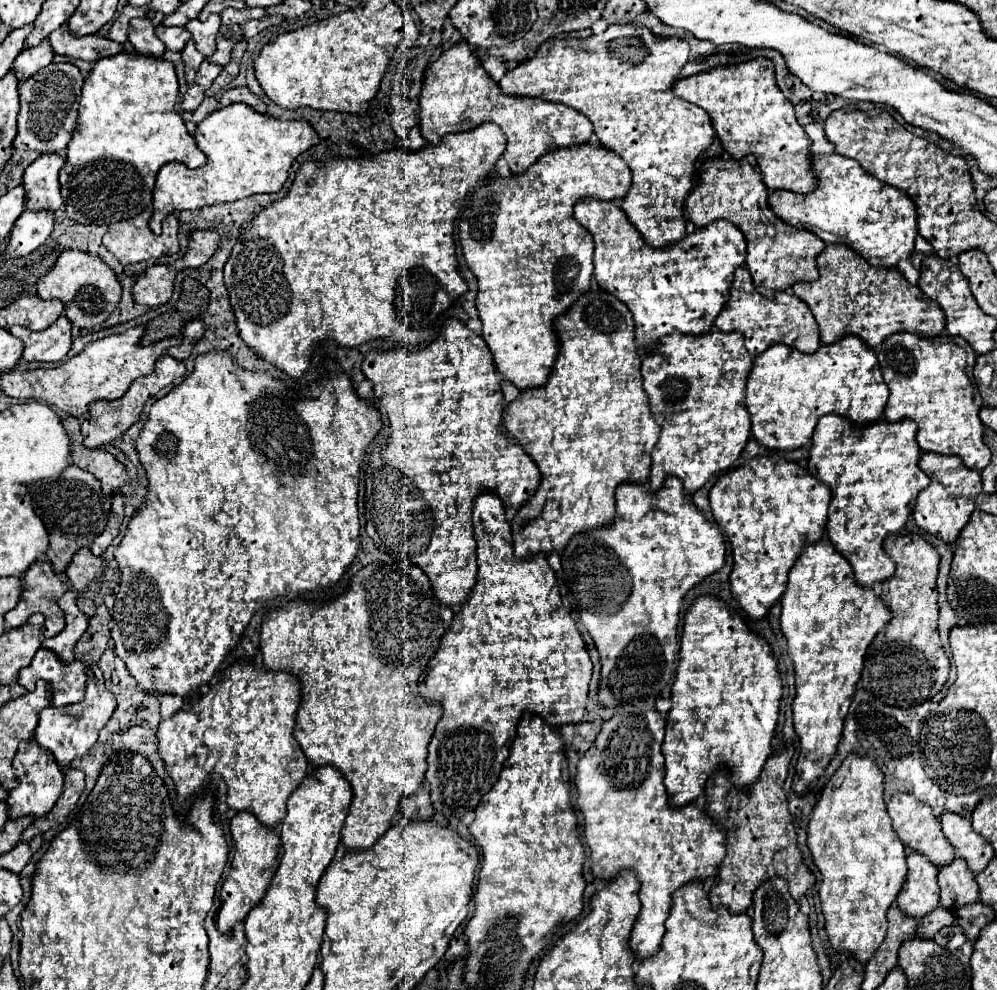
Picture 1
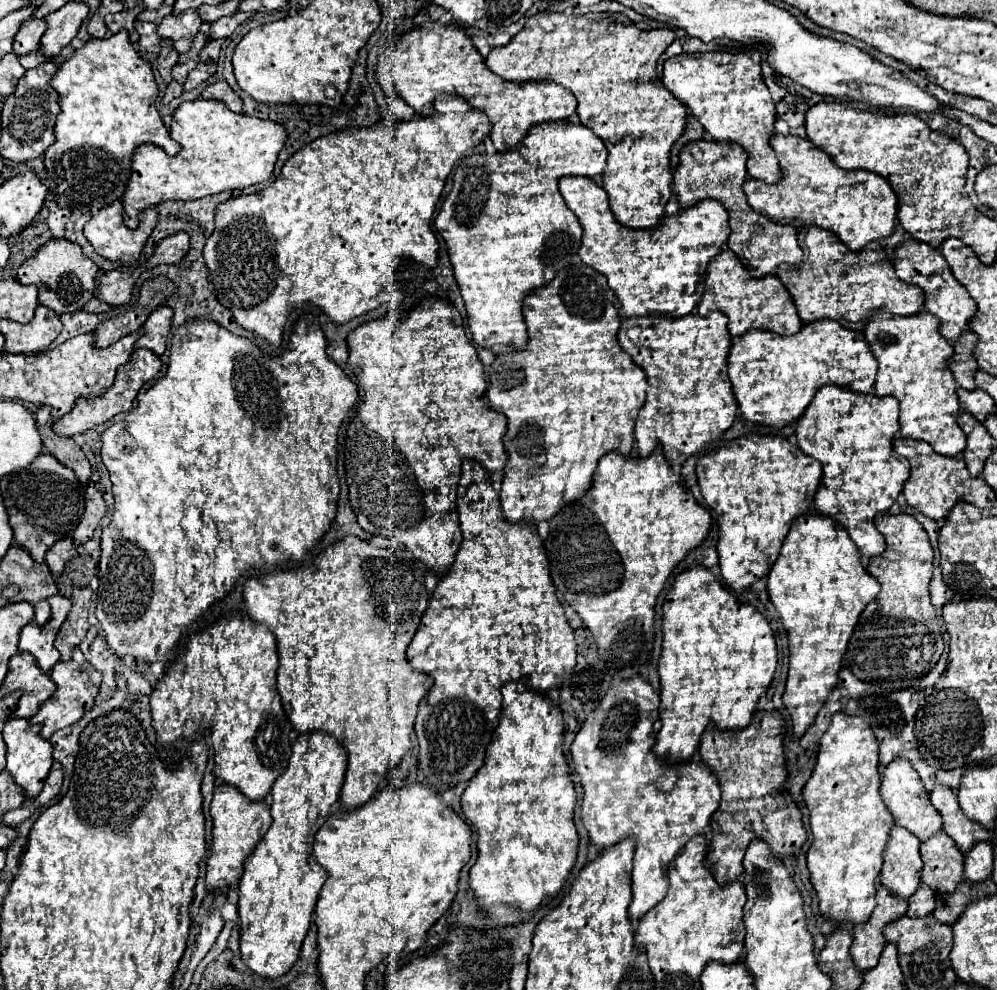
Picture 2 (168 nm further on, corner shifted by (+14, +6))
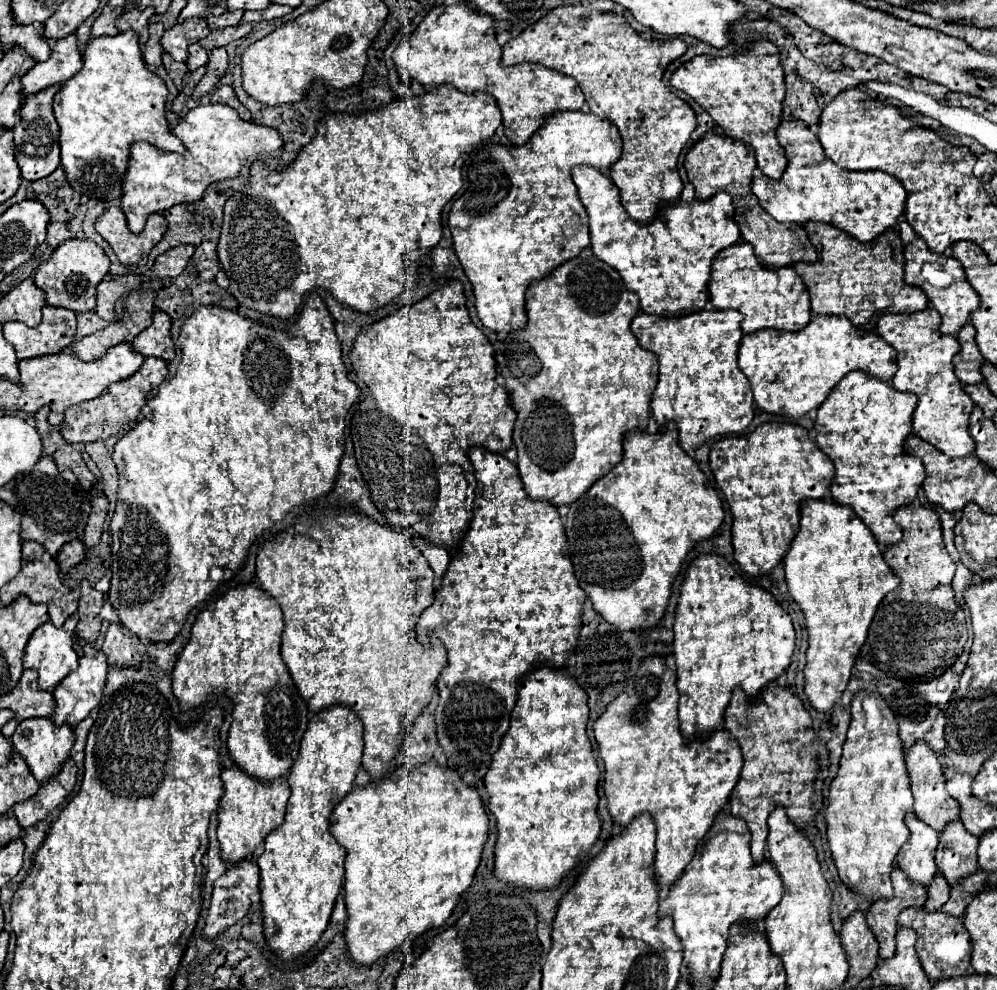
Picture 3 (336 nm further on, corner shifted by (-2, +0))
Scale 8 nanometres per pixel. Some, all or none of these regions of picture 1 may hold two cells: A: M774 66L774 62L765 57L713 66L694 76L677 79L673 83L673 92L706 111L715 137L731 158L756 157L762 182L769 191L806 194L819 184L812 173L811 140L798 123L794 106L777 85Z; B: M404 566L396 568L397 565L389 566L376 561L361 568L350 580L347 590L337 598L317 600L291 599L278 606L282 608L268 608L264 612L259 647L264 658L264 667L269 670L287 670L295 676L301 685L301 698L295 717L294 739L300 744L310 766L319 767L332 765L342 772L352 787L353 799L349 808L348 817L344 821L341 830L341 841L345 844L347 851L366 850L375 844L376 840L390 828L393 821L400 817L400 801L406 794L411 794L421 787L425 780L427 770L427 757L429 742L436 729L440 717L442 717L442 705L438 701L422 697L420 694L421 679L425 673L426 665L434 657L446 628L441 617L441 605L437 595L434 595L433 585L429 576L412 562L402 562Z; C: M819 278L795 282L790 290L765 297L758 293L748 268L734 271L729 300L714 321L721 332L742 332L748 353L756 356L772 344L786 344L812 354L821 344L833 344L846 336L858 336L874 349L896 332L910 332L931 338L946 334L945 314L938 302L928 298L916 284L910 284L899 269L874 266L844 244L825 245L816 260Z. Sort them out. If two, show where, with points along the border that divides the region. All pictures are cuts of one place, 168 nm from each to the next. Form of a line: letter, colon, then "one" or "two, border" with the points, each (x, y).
A: one
B: one
C: two, border (790, 289), (807, 305), (817, 324), (821, 343)

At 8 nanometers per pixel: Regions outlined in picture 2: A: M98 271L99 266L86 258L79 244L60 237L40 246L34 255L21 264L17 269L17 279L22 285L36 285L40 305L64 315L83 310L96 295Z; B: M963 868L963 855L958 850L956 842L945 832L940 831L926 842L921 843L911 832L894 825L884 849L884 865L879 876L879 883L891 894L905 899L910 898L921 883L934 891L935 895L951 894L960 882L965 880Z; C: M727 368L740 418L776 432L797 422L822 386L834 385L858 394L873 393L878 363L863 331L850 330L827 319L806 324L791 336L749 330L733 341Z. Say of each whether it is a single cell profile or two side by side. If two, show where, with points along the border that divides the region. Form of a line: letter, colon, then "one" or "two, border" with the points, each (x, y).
A: one
B: two, border (921, 843), (918, 846), (922, 862), (920, 870), (921, 882)
C: one

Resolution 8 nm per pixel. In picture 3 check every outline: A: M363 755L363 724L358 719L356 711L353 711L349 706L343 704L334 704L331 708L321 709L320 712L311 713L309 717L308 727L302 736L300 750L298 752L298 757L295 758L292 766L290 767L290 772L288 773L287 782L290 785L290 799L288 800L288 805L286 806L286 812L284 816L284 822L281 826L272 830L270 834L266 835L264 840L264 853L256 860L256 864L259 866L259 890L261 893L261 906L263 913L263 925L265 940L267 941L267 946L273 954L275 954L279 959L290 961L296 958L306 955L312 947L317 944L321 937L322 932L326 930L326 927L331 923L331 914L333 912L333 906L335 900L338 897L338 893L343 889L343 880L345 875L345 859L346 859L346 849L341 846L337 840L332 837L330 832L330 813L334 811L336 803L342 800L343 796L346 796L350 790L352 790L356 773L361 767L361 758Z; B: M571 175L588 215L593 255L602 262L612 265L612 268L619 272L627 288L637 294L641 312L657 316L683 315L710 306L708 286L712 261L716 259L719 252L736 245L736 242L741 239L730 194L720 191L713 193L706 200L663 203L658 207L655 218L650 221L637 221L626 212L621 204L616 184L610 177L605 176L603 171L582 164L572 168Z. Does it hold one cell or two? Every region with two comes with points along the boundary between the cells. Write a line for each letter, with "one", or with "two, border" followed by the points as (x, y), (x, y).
A: one
B: one

